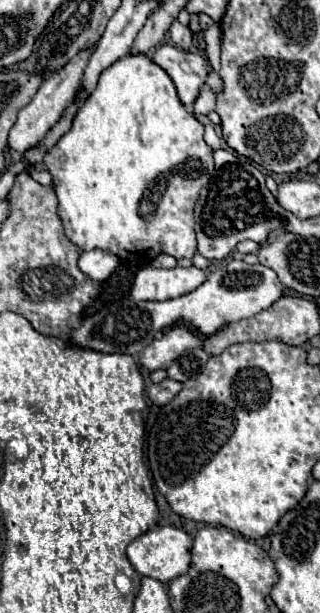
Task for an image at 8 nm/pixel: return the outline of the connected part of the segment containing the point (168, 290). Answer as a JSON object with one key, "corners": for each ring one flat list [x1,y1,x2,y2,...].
{"corners":[[148,265,138,271,130,295,134,301,166,301,194,291,202,281,206,281,206,273,196,267,158,269]]}

